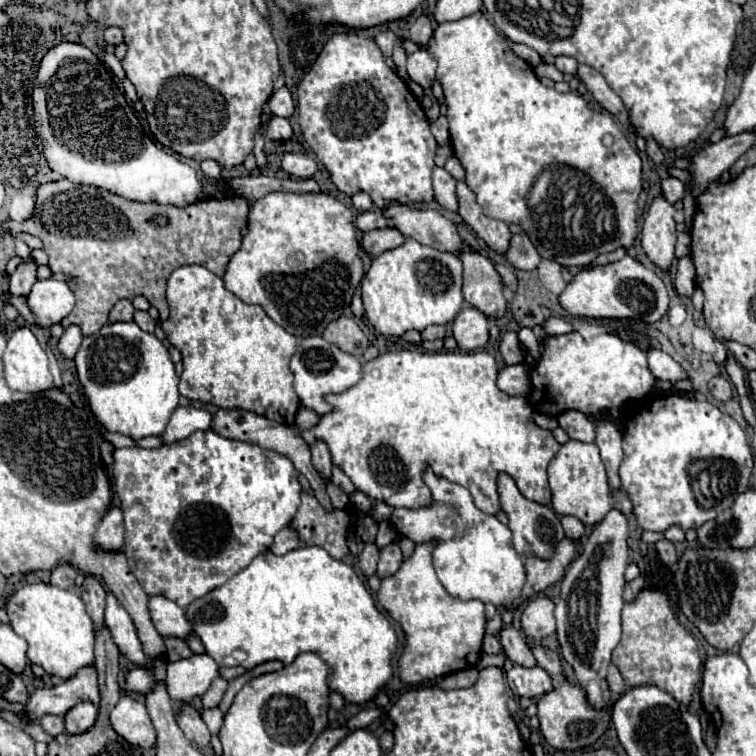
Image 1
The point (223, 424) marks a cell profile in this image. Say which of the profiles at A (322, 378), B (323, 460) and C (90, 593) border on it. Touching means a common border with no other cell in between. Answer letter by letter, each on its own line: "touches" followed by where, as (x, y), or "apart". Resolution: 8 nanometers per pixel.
A: touches (311, 409)
B: touches (315, 468)
C: apart

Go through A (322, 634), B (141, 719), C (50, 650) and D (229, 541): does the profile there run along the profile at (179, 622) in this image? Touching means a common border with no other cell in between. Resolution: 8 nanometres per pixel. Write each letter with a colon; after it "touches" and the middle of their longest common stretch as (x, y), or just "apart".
A: touches (188, 621)
B: apart
C: apart
D: touches (168, 599)

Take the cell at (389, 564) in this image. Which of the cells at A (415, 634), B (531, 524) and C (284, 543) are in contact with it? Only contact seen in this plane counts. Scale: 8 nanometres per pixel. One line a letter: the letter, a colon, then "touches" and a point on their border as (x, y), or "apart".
A: touches (395, 572)
B: apart
C: apart

